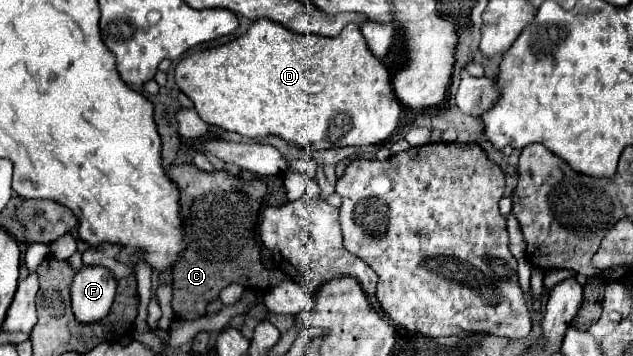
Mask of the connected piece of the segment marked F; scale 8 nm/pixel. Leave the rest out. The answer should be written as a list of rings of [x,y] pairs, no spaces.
[[[82,267],[72,281],[72,311],[78,321],[94,323],[108,315],[118,281],[106,267]]]

